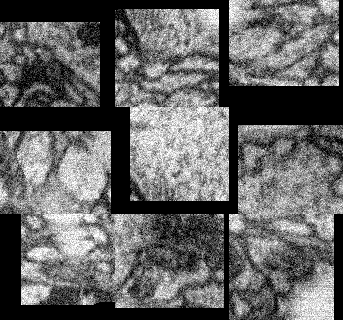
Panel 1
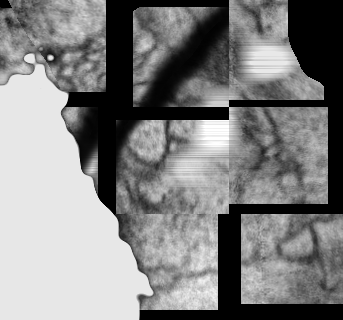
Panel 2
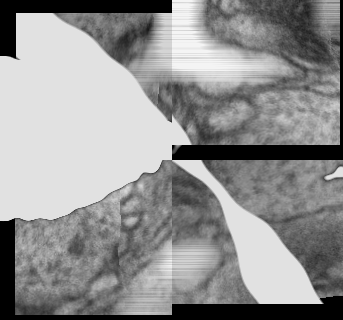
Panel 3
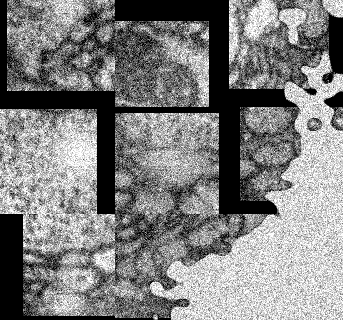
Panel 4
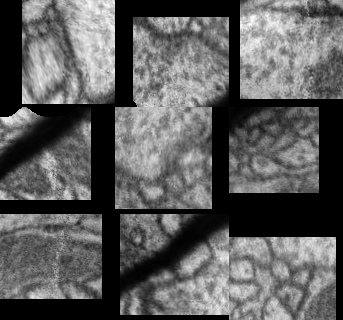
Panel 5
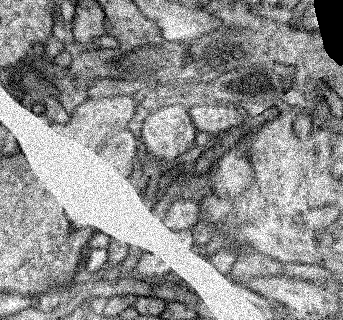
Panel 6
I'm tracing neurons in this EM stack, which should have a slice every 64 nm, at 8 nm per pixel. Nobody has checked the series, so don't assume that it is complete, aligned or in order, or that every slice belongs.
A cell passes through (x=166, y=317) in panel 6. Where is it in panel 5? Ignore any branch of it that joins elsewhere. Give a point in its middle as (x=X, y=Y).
(x=277, y=318)

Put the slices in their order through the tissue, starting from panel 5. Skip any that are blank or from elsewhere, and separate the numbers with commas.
5, 3, 2, 4, 1, 6

